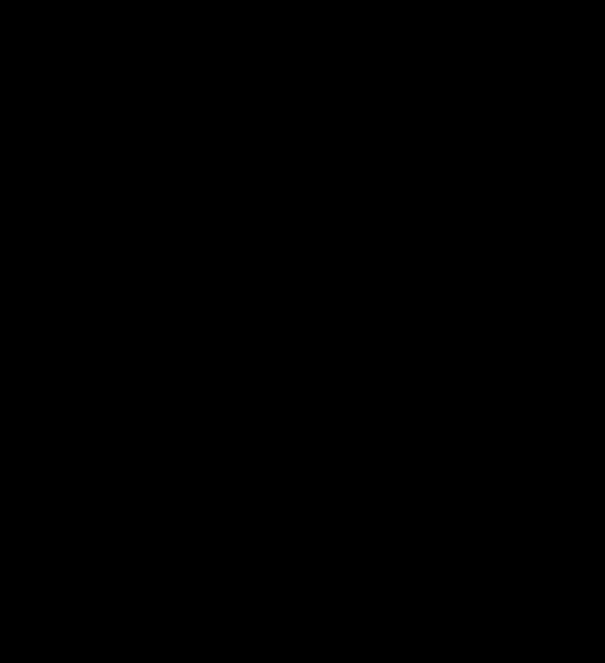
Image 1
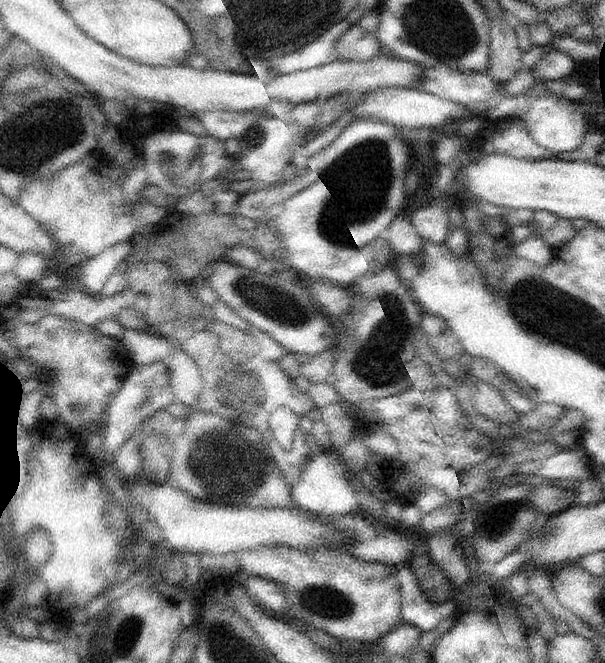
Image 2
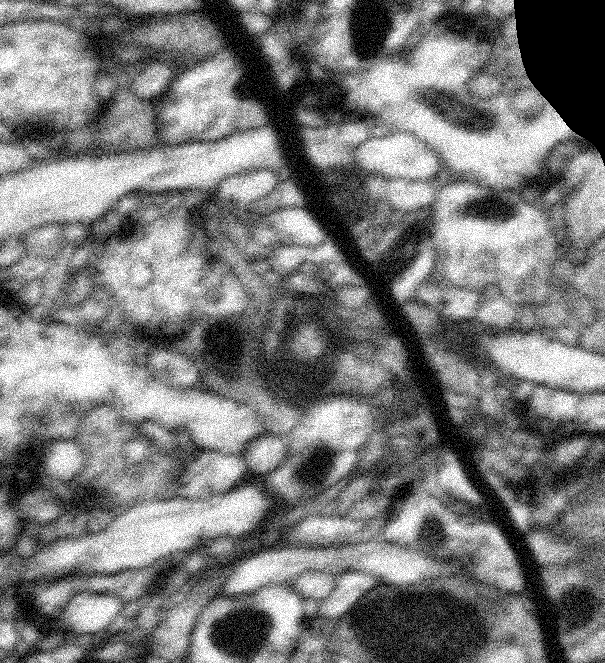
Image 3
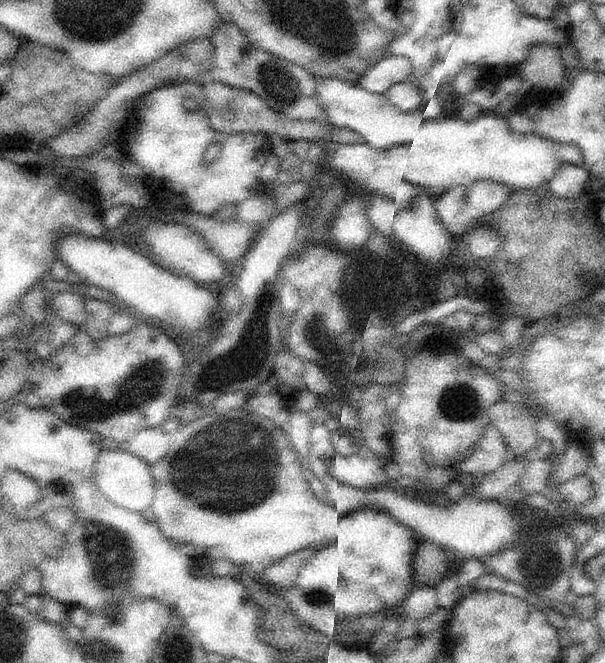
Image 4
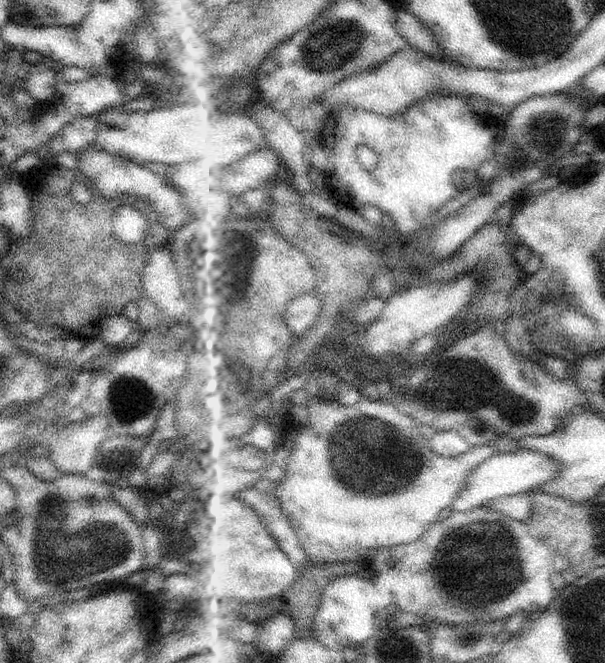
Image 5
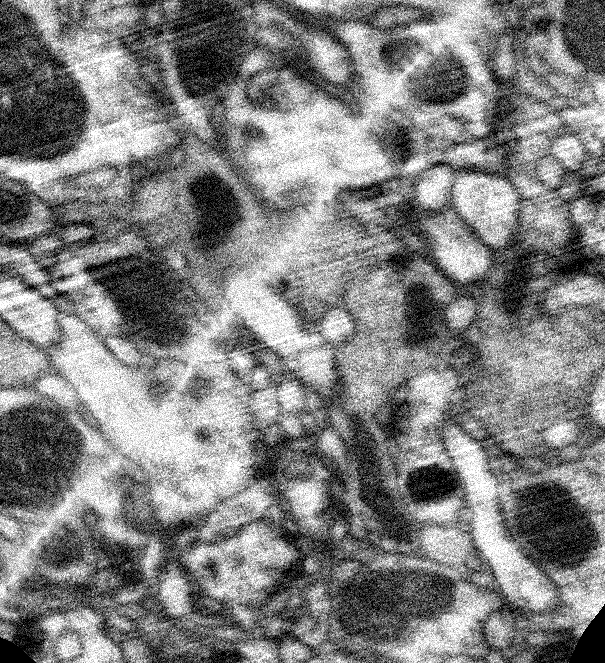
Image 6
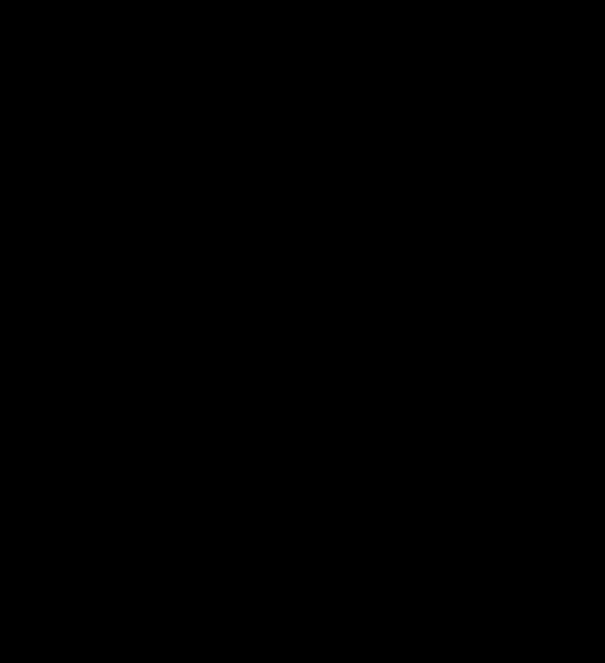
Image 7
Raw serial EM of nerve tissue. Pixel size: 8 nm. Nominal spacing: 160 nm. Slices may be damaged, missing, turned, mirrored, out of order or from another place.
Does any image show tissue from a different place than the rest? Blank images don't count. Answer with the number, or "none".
none

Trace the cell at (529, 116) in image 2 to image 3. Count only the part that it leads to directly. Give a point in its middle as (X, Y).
(84, 613)

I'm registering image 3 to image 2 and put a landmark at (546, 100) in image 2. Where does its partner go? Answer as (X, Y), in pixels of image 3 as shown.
(129, 625)

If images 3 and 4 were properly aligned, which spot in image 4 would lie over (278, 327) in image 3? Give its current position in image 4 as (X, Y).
(342, 350)

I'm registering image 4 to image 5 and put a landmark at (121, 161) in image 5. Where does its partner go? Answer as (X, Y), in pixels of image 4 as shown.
(495, 166)

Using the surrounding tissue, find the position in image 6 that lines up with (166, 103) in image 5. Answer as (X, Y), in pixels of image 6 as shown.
(535, 210)

